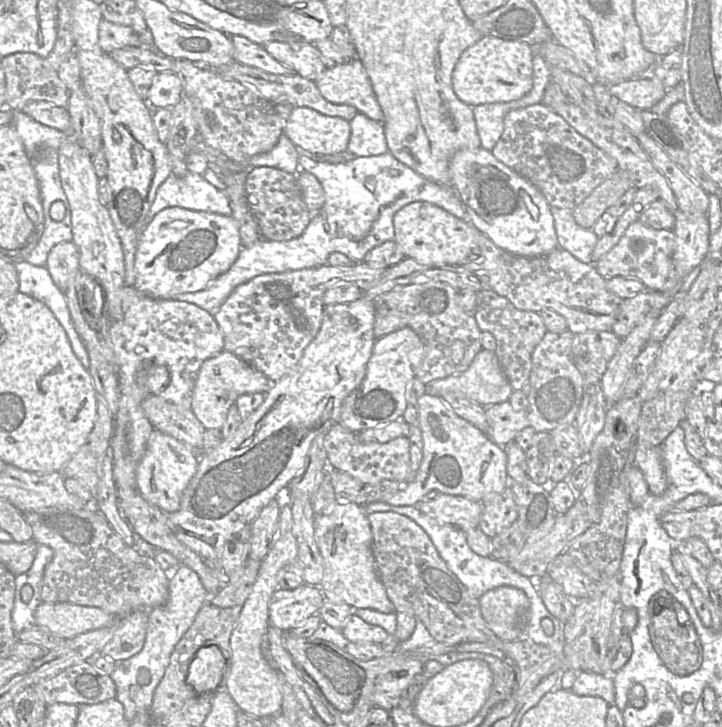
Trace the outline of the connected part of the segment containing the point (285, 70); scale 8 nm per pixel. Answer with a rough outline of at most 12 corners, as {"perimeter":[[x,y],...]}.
{"perimeter":[[230,36],[234,61],[271,74],[294,75],[259,44]]}

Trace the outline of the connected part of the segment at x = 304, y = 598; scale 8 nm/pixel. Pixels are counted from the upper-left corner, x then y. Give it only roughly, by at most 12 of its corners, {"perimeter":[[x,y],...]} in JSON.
{"perimeter":[[303,583],[278,589],[270,624],[290,632],[318,614],[324,596]]}

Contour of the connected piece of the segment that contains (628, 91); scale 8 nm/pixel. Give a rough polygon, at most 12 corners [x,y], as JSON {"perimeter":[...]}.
{"perimeter":[[654,76],[610,86],[614,96],[639,110],[652,109],[667,91]]}

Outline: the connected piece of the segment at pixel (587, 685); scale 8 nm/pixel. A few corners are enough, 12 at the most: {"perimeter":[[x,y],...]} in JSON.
{"perimeter":[[581,671],[571,687],[580,696],[614,704],[612,675]]}

